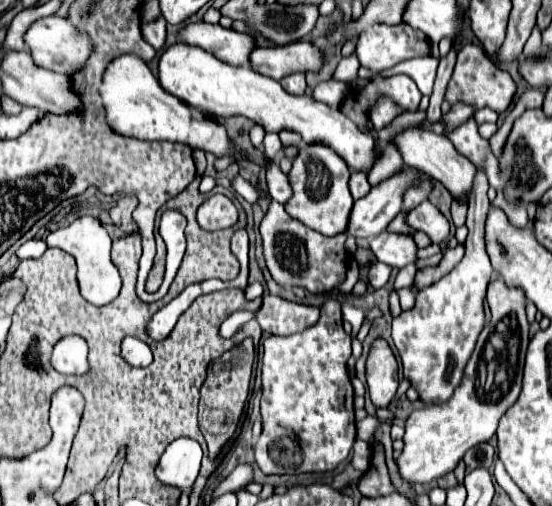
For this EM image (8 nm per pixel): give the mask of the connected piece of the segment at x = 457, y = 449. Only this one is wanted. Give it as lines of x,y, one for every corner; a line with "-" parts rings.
498,275
488,287
486,301
490,307
490,323
480,333
476,349
464,367
464,377
452,397
442,405
416,409
406,419
404,449
396,459
396,467
400,479
410,485
430,483
454,471
470,447
488,441
496,433
500,417
520,395
524,355
528,347
524,293
508,289

